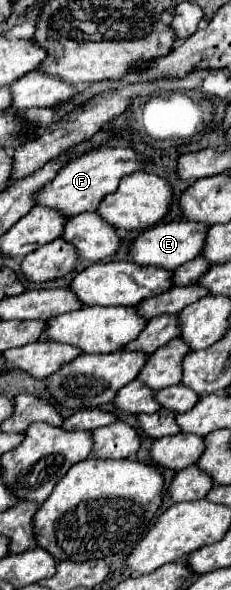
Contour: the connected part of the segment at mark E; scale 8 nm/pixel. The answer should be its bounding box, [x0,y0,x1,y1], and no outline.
[130,221,210,269]

